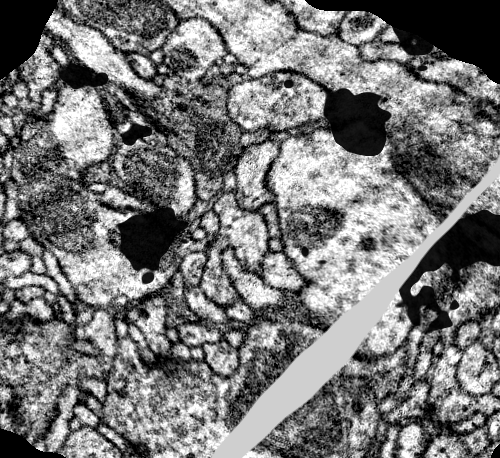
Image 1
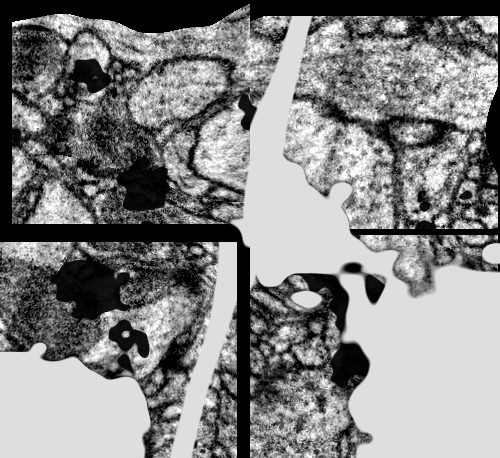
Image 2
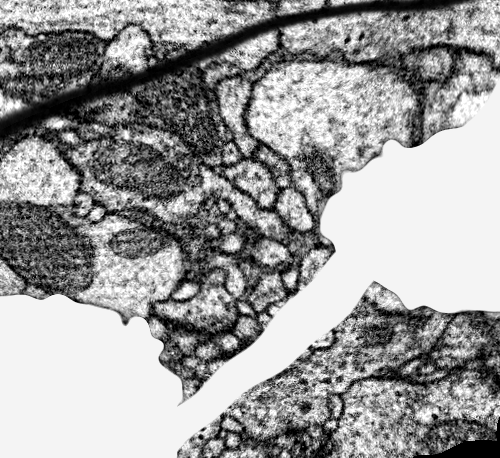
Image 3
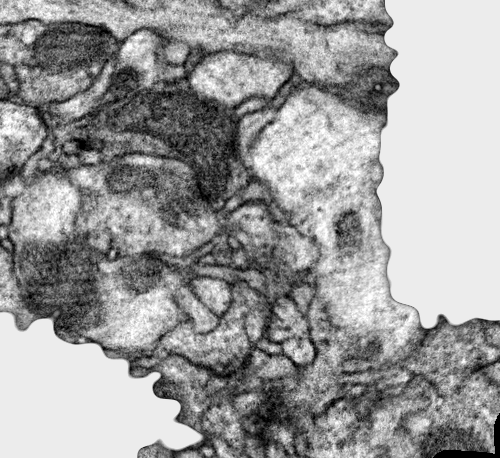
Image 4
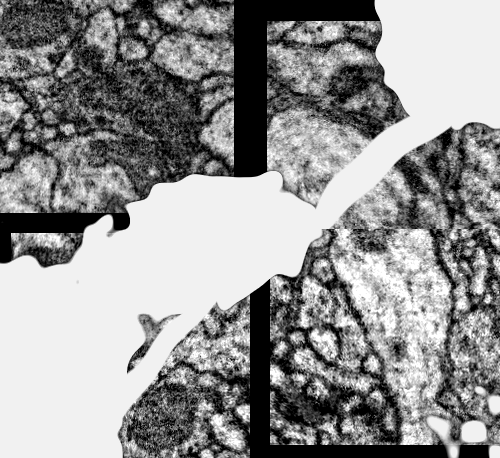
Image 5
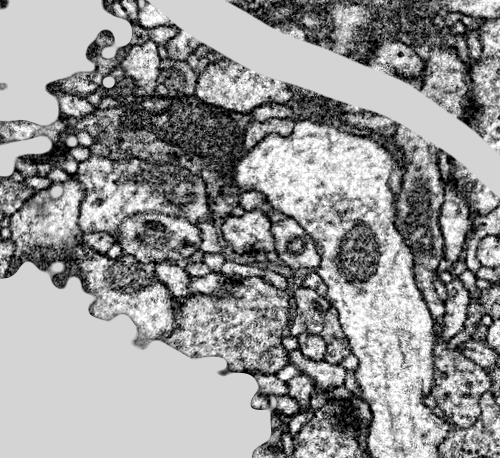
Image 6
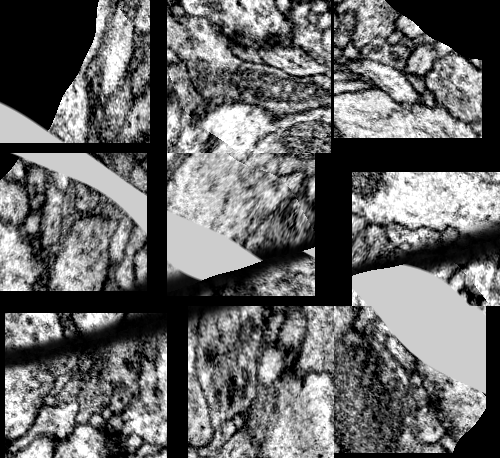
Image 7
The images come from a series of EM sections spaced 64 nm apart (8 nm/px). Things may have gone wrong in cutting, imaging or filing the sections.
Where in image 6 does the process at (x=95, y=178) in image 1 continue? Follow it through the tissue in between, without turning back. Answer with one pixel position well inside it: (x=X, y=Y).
(x=101, y=242)

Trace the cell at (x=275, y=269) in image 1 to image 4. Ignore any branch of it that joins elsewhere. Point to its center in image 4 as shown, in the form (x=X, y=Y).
(x=297, y=251)

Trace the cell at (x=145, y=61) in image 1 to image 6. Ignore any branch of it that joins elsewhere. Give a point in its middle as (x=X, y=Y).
(x=69, y=105)

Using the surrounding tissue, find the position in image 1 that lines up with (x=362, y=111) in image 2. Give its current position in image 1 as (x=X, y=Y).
(x=412, y=172)

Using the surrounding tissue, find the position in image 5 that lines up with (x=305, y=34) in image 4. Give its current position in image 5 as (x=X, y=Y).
(x=301, y=56)

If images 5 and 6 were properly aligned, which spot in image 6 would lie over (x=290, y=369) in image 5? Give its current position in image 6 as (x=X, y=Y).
(x=274, y=368)

